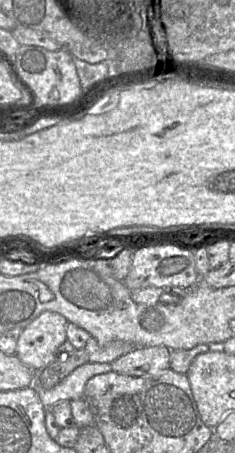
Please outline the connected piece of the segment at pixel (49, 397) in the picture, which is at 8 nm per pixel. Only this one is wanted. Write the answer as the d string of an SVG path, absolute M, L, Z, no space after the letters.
M87 362L74 369L59 384L50 390L44 390L36 383L35 373L34 382L30 387L34 388L38 393L46 412L46 409L50 409L58 402L83 398L87 381L95 375L110 371L112 371L110 363Z

